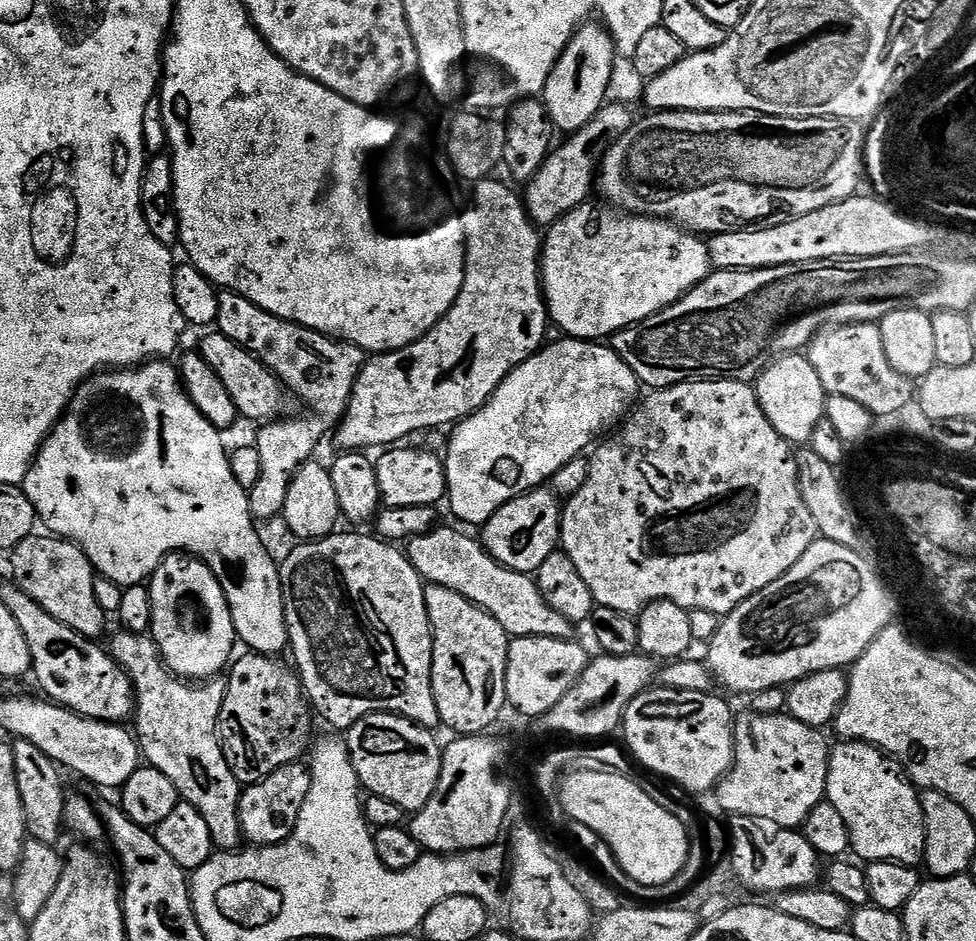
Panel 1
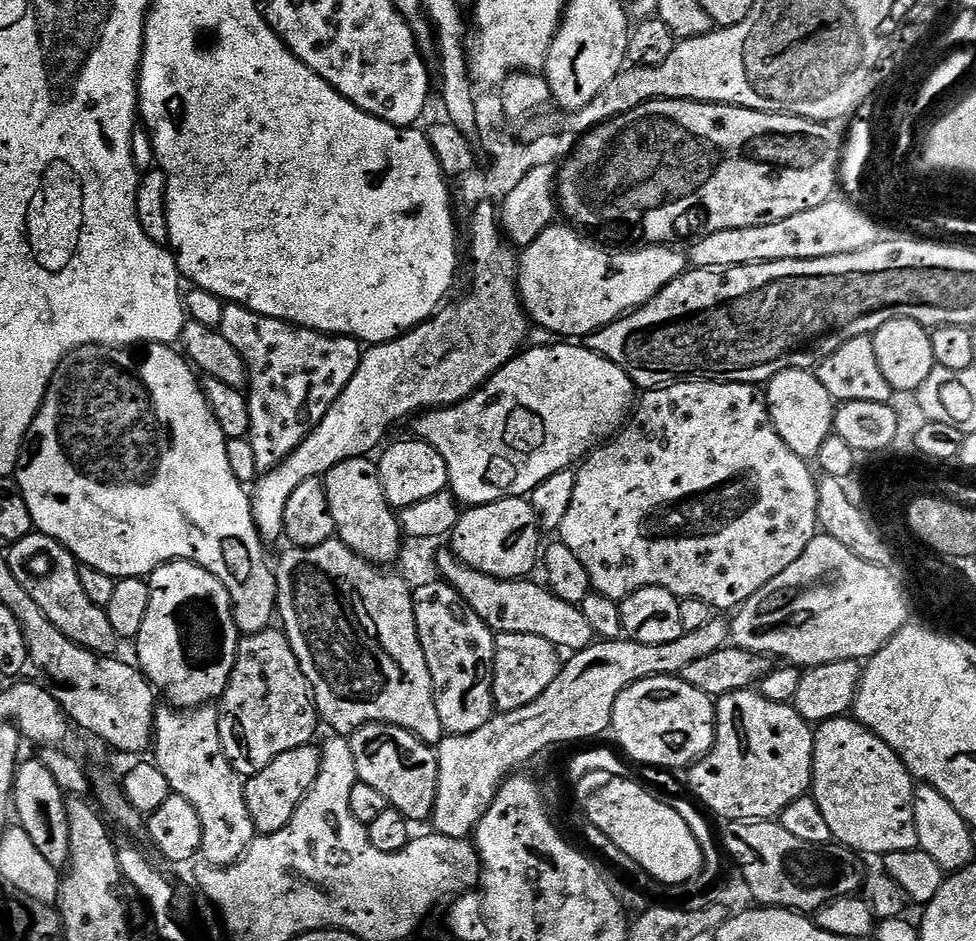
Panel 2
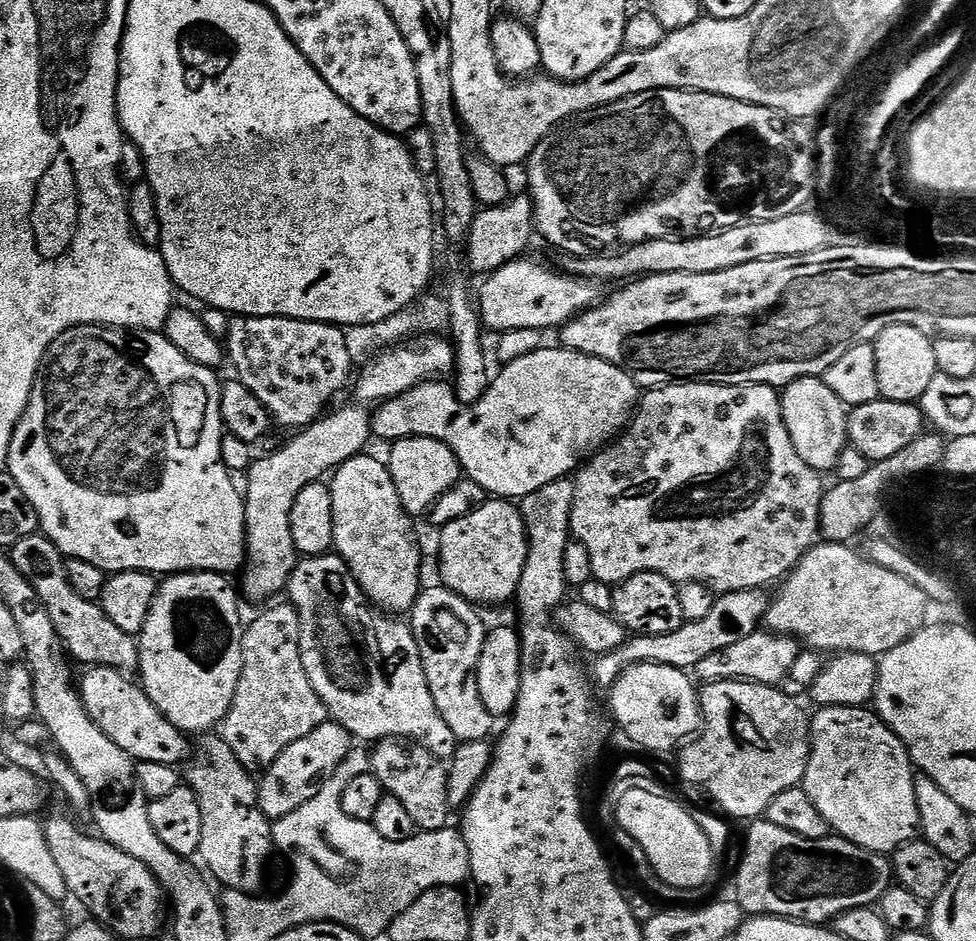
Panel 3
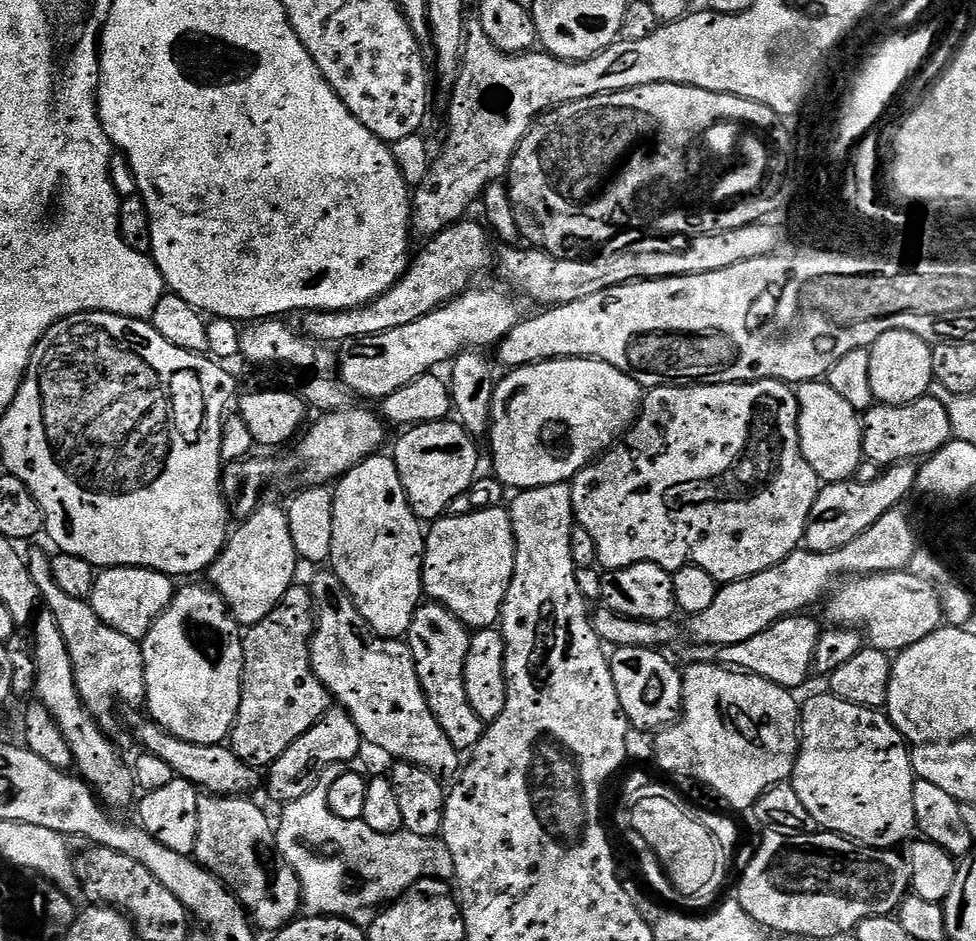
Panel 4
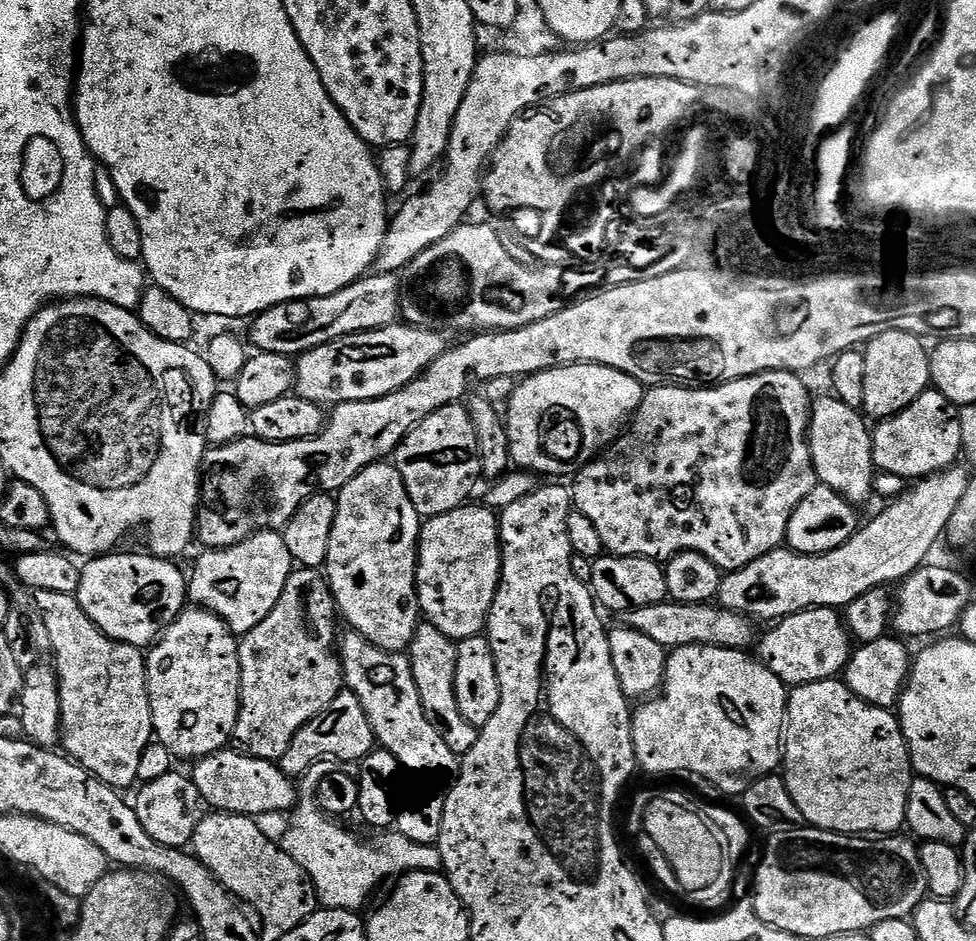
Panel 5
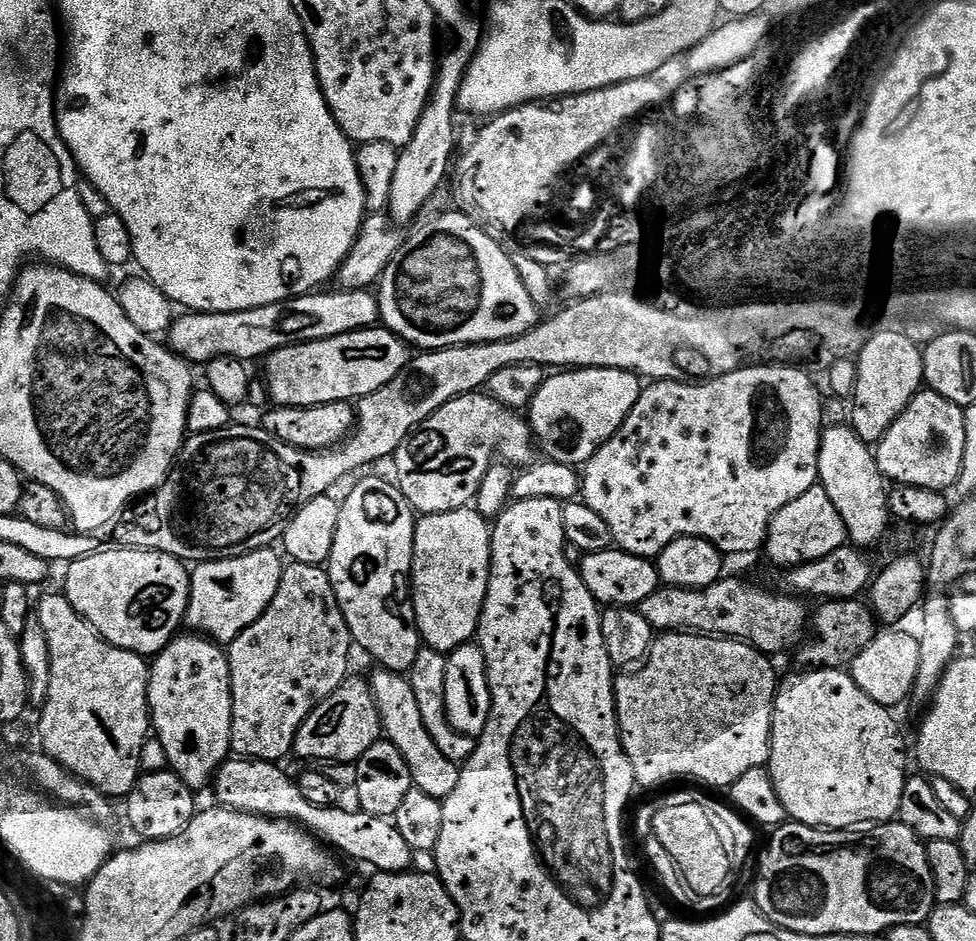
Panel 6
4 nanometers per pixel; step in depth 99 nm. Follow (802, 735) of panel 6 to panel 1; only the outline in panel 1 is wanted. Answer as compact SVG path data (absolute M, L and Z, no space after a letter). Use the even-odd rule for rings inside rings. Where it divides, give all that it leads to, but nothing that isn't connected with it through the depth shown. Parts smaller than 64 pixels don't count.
M844 740L833 747L828 754L828 791L827 803L838 810L839 816L850 830L851 851L861 856L864 862L889 860L895 864L919 865L924 858L924 815L920 805L920 792L908 779L904 765L892 759L886 752L881 752L873 744L864 740Z

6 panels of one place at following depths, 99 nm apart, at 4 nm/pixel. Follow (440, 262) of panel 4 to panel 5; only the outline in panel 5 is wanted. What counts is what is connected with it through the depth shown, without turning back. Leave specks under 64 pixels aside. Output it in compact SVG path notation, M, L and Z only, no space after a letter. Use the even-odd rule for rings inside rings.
M377 271L338 290L338 294L311 296L305 300L282 302L260 313L251 321L251 347L257 352L299 358L303 352L309 352L343 336L349 336L355 332L373 332L379 328L388 328L391 324L397 323L401 315L401 295L401 277L391 272Z

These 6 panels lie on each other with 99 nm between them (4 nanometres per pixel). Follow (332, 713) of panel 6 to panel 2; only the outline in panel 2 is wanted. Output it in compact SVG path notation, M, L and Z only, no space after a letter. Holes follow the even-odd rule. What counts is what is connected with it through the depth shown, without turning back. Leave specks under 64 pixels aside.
M315 743L298 746L298 750L286 750L286 754L278 754L278 758L274 758L266 770L244 780L246 810L250 810L250 818L259 835L278 834L278 830L291 822L306 794L310 794L314 782L318 782L321 753Z

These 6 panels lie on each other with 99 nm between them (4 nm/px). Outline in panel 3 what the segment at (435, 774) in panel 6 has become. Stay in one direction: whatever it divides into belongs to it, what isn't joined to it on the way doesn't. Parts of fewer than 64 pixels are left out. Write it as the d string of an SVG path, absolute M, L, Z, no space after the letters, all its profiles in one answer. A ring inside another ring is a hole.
M335 554L310 556L301 559L297 563L296 569L293 570L292 577L288 579L286 596L300 619L300 653L302 654L302 666L306 666L306 678L310 678L310 686L314 686L318 698L322 698L329 717L335 723L342 725L357 741L407 742L415 744L418 748L424 748L442 761L451 761L452 755L456 753L458 741L454 738L454 733L451 732L450 726L446 726L442 714L438 714L438 706L434 706L434 697L430 695L430 686L426 682L426 674L422 670L422 654L418 654L418 642L414 642L411 623L404 621L403 624L400 621L403 619L397 618L392 614L385 614L381 609L373 606L368 599L368 595L358 586L356 579L348 573L346 562L342 557Z

